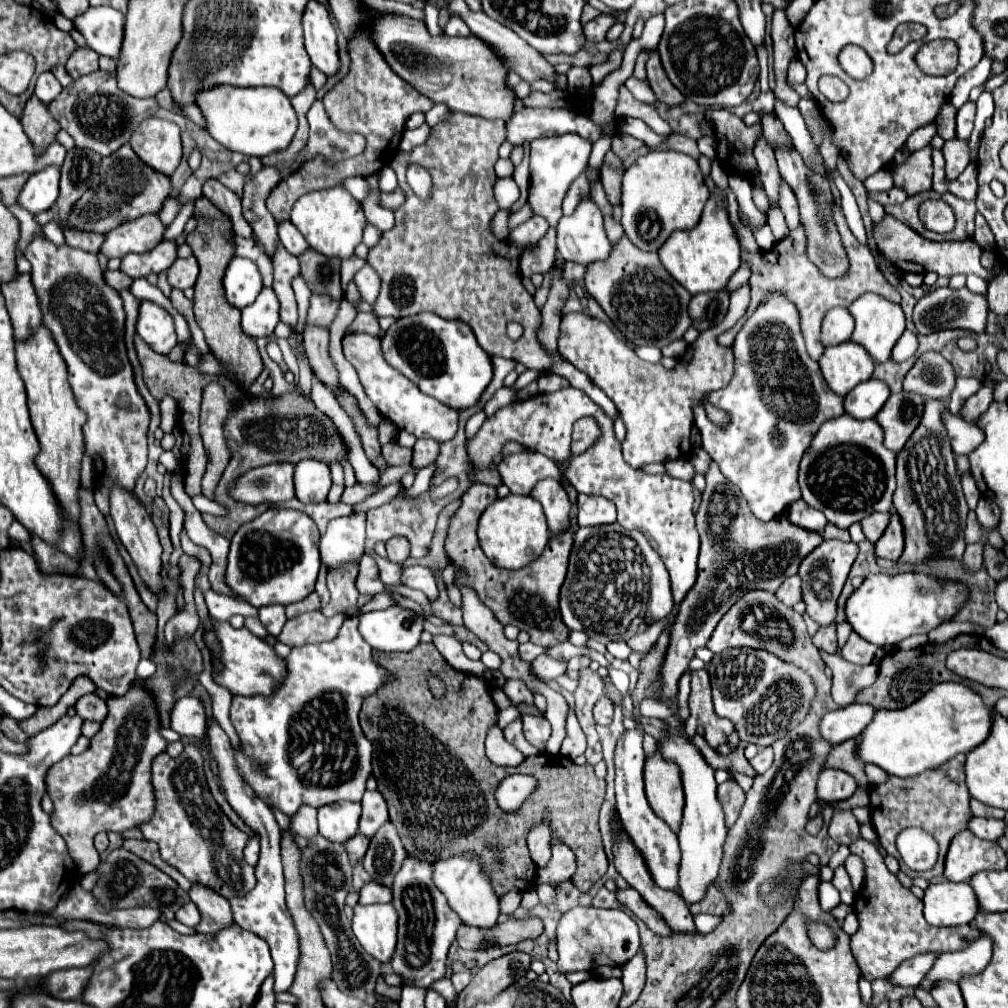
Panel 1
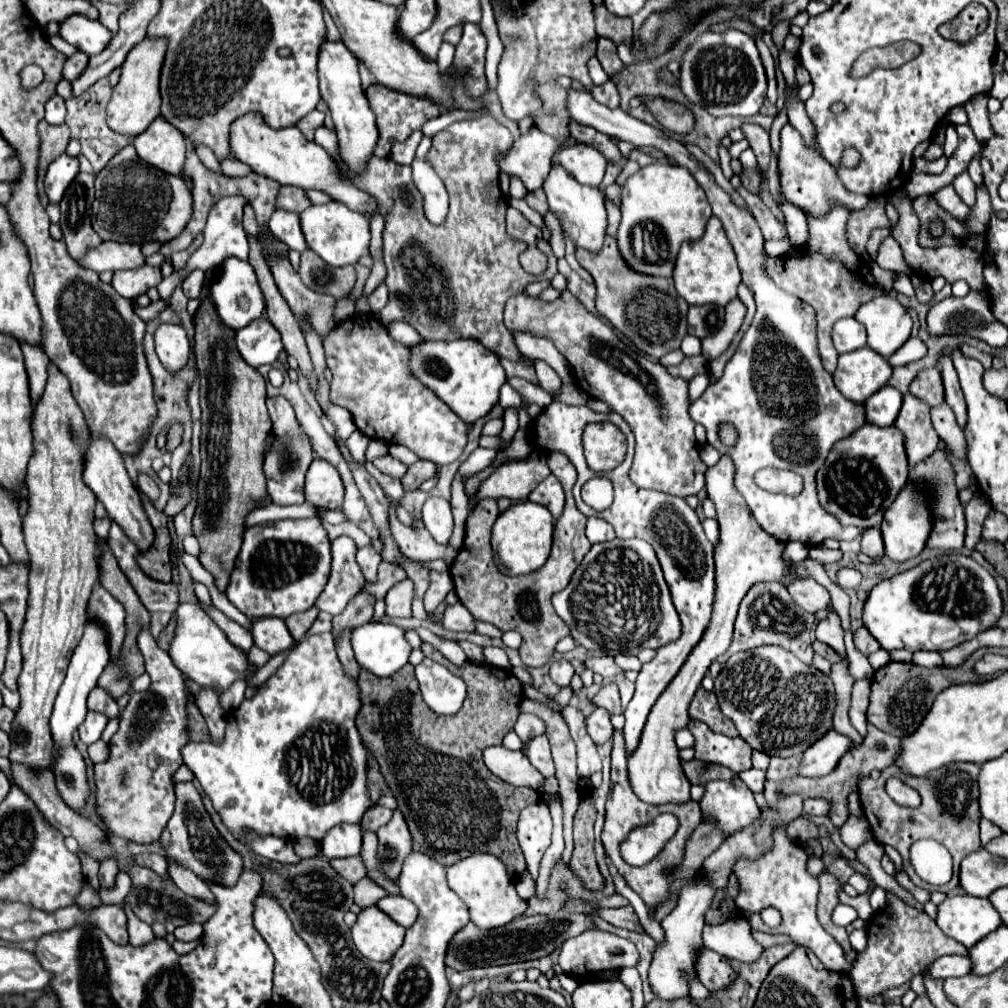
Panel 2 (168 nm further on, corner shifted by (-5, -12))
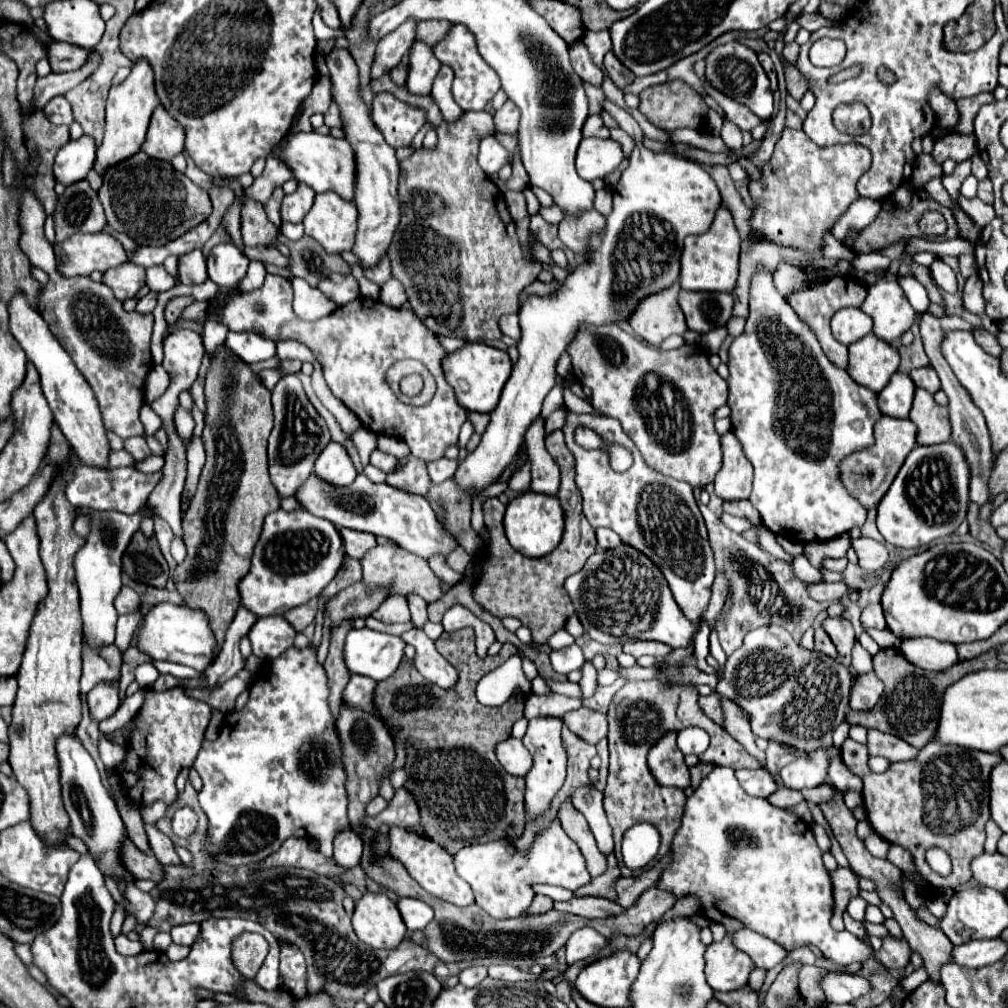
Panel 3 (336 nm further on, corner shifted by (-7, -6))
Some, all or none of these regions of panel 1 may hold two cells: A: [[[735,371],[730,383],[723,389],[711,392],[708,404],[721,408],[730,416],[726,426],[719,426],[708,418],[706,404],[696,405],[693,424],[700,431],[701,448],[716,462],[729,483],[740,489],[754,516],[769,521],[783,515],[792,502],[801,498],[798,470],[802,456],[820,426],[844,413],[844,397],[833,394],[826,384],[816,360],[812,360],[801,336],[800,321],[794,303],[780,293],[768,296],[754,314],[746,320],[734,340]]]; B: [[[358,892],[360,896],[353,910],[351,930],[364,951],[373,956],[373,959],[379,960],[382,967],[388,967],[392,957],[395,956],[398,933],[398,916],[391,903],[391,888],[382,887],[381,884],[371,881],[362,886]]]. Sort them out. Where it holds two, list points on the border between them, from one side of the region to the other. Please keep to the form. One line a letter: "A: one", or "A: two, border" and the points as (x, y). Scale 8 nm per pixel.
A: one
B: two, border (390, 903), (373, 903), (357, 904)

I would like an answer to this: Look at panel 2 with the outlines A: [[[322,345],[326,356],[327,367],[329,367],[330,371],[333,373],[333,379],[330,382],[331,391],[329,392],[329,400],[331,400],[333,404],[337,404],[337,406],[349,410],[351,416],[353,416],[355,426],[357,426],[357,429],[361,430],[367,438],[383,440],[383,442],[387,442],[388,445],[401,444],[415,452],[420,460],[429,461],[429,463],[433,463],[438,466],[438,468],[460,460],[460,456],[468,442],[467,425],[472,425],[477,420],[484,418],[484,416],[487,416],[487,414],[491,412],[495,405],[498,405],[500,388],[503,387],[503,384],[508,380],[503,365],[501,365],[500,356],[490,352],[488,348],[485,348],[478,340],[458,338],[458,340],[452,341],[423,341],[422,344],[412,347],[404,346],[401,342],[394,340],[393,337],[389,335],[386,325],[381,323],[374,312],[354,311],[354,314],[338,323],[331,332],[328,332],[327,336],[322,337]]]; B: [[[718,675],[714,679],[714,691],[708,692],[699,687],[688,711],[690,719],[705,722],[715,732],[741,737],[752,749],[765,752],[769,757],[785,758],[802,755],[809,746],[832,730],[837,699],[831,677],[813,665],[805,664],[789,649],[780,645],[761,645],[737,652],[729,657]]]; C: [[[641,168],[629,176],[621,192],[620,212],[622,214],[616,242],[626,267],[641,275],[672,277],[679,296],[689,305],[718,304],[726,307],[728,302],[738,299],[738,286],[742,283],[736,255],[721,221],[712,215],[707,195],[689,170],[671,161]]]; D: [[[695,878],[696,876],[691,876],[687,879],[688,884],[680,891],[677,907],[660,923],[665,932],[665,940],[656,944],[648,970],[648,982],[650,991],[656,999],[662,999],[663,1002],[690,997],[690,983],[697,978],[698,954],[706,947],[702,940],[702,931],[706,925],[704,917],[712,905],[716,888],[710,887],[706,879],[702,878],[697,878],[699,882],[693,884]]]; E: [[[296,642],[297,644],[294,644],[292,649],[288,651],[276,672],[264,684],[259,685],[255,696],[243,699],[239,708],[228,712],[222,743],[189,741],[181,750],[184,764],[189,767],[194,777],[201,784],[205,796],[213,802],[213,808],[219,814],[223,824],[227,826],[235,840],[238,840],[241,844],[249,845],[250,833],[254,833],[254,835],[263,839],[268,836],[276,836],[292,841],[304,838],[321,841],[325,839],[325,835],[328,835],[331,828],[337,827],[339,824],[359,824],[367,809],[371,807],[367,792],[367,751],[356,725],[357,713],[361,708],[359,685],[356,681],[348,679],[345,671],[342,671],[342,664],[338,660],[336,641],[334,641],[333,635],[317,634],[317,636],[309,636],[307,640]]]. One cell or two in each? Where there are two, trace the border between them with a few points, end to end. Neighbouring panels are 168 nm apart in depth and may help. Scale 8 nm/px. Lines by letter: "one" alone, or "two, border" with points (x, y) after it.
A: two, border (411, 347), (408, 364), (411, 372), (427, 385), (466, 425)
B: two, border (714, 691), (718, 708), (732, 721), (738, 736)
C: two, border (712, 215), (700, 237), (686, 240), (679, 247), (672, 276)
D: one
E: one

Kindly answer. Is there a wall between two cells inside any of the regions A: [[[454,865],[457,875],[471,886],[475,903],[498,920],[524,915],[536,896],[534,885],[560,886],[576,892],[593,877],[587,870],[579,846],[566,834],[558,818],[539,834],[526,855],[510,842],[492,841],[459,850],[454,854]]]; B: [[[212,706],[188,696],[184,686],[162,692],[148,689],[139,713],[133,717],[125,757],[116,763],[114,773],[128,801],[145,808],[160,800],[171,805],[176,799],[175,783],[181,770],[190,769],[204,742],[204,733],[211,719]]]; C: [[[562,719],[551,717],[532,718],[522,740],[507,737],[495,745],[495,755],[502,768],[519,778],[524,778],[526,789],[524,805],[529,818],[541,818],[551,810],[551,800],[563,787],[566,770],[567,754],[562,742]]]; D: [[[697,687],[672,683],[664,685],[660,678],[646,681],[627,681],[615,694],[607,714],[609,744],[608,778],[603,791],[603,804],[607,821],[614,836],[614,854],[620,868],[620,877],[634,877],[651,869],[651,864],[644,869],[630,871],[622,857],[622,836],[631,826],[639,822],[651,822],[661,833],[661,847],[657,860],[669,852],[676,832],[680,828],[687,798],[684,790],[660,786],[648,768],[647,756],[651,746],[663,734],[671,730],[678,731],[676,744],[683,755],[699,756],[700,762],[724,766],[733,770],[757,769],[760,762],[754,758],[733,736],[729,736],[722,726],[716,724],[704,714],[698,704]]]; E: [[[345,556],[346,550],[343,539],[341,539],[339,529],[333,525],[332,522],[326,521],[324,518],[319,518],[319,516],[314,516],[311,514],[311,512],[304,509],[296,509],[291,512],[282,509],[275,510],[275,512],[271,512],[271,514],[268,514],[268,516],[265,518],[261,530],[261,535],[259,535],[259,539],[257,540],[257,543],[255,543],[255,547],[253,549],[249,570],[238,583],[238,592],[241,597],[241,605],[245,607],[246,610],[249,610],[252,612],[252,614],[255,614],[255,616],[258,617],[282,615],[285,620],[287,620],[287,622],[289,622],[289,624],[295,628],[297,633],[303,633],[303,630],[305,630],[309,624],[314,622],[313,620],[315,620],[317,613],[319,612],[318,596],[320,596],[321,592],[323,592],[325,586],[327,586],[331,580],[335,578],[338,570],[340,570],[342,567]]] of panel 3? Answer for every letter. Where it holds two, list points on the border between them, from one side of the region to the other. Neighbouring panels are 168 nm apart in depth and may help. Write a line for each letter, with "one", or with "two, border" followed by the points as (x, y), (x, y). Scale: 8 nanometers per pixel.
A: one
B: one
C: two, border (522, 740), (522, 744), (531, 756), (531, 767), (525, 778)
D: two, border (678, 731), (684, 727), (698, 726), (706, 733), (709, 737), (709, 742), (699, 756)
E: two, border (317, 598), (312, 598), (294, 608), (287, 609), (281, 614)

